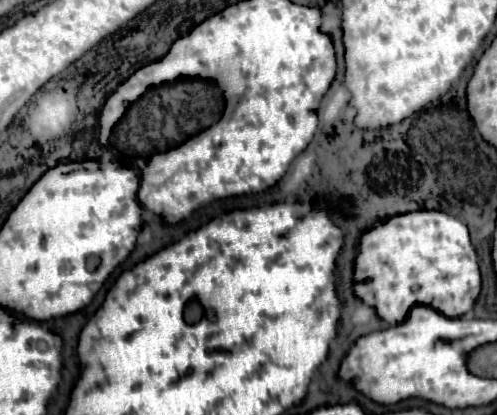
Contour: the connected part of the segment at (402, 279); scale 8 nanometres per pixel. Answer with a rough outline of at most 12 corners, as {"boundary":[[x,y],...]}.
{"boundary":[[439,210],[375,222],[353,294],[387,324],[457,318],[481,290],[467,226]]}

